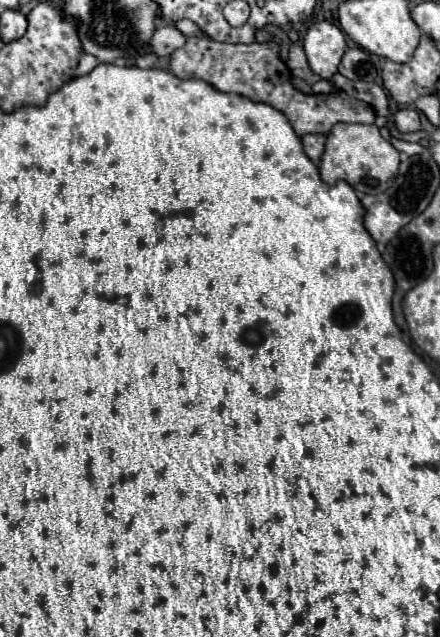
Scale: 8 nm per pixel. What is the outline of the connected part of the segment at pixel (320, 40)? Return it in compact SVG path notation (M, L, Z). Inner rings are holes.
M320 21L306 31L302 39L302 47L310 71L322 79L330 79L338 71L340 59L346 49L346 39L336 25L328 21Z

